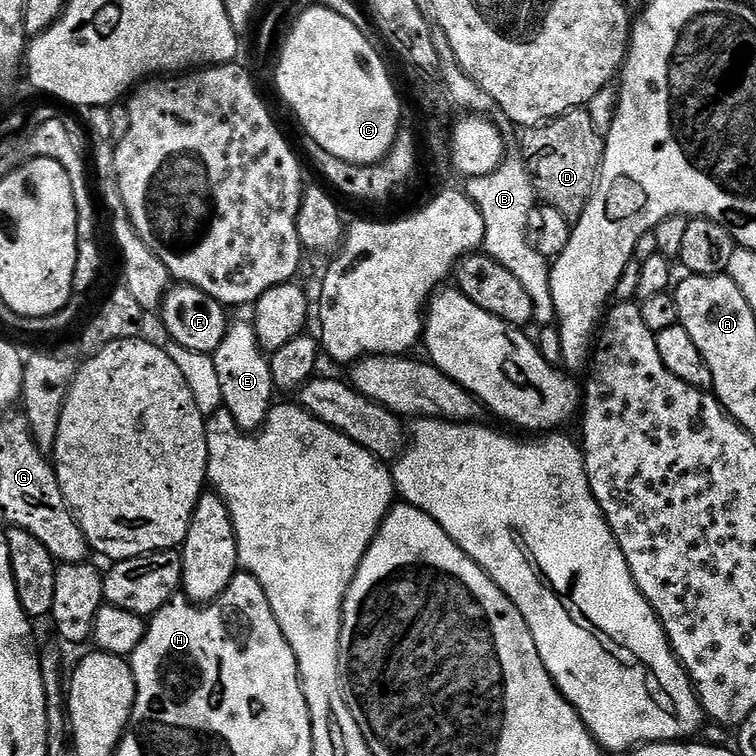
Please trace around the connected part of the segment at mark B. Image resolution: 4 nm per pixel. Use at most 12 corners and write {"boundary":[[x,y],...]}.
{"boundary":[[509,155],[467,181],[482,245],[555,325],[549,257],[528,241],[537,207],[528,165]]}

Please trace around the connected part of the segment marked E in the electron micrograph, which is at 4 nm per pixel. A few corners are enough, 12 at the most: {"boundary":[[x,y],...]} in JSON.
{"boundary":[[255,323],[211,353],[237,429],[255,434],[277,391]]}

